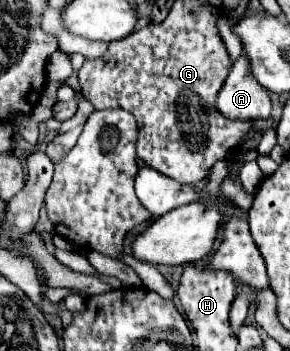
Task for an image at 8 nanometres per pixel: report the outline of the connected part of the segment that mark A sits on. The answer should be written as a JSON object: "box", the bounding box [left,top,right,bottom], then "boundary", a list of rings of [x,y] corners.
{"box":[217,56,269,120],"boundary":[[[245,56],[231,66],[223,88],[217,94],[217,110],[229,120],[269,118],[269,92],[257,80],[253,80]]]}

